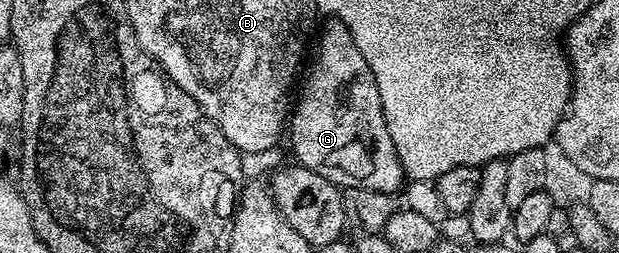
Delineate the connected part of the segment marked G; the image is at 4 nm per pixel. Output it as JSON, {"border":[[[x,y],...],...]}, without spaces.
{"border":[[[334,19],[326,23],[328,25],[324,27],[323,34],[322,29],[318,34],[319,50],[316,51],[315,62],[311,65],[311,78],[302,82],[301,92],[289,117],[289,137],[291,133],[294,160],[309,171],[317,171],[317,175],[329,179],[343,189],[361,187],[369,191],[398,194],[398,189],[405,182],[405,174],[397,155],[397,147],[393,147],[393,138],[389,136],[389,127],[385,127],[385,111],[381,111],[381,91],[377,91],[377,79],[373,79],[373,71],[369,71],[365,55],[361,55],[357,43],[353,43],[349,27]]]}

